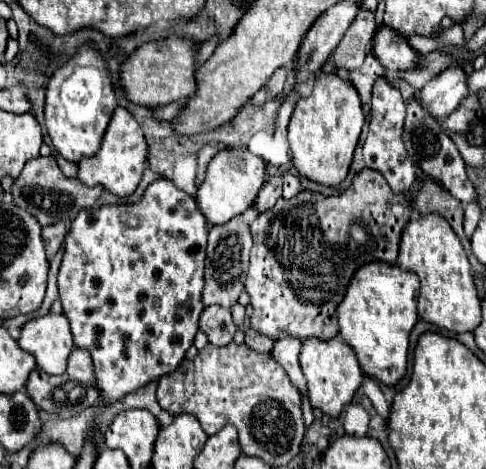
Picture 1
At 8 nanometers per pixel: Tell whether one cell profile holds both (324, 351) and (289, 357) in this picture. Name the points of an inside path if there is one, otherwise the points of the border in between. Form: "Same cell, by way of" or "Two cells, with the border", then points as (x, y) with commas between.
Two cells, with the border (303, 343), (299, 355), (299, 361), (304, 376), (307, 380), (307, 389), (309, 392), (309, 397)

